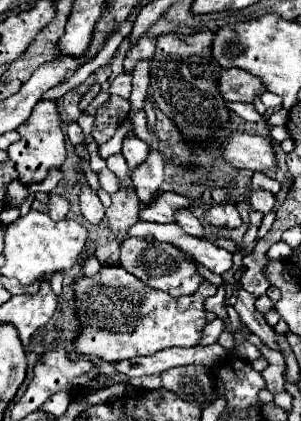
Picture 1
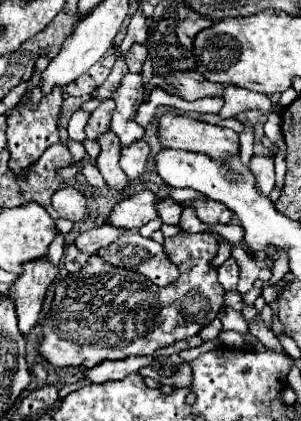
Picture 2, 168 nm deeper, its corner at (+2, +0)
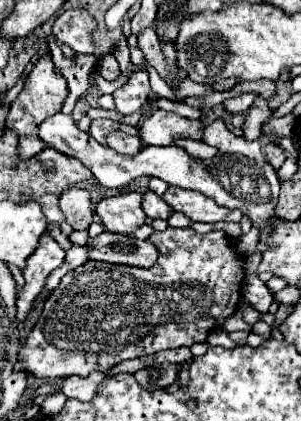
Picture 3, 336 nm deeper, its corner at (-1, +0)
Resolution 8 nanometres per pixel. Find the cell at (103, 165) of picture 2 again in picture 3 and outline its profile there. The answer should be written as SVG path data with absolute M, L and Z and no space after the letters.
M93 119L93 121L91 121L89 135L91 135L91 137L95 137L99 143L103 143L105 135L109 135L109 133L113 131L123 131L132 136L138 135L138 130L135 127L120 124L115 121L111 121L111 119Z

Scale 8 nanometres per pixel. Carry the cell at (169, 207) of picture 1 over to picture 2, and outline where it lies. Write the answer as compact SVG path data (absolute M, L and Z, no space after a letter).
M152 191L134 193L112 207L108 223L124 229L140 229L158 217L158 201L160 199Z

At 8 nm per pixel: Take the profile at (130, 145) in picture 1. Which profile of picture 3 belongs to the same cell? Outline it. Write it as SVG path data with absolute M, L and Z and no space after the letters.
M139 69L129 77L129 81L123 87L119 87L113 93L115 107L119 113L131 115L149 101L149 93L151 93L151 87L149 87L147 69Z

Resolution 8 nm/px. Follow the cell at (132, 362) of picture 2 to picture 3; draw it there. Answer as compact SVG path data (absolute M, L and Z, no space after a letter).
M91 373L87 377L67 377L61 383L61 393L77 401L91 401L95 397L99 383L103 381L107 381L105 373Z

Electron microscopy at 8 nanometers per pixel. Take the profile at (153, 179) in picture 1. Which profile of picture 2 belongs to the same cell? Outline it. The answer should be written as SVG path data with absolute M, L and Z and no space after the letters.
M146 141L132 143L132 147L124 147L120 155L120 167L128 175L130 181L140 181L146 173L146 163L150 159L150 145Z

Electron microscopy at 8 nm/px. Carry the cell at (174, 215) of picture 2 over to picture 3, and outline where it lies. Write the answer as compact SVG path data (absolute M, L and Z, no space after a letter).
M147 191L147 193L143 195L141 207L143 207L145 215L151 217L151 219L167 219L167 217L173 213L171 207L167 207L167 203L163 203L163 199L161 199L159 195L151 193L151 191Z

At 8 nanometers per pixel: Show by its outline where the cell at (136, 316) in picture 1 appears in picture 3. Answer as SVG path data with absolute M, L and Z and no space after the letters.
M167 227L163 233L155 231L149 235L149 241L159 251L159 259L149 269L87 261L69 271L45 301L35 327L19 349L15 371L39 379L63 379L69 375L85 377L93 371L107 371L125 359L203 343L213 329L223 327L223 321L233 315L241 303L241 287L245 279L245 257L237 251L235 241L231 241L223 231L201 235L191 227Z

